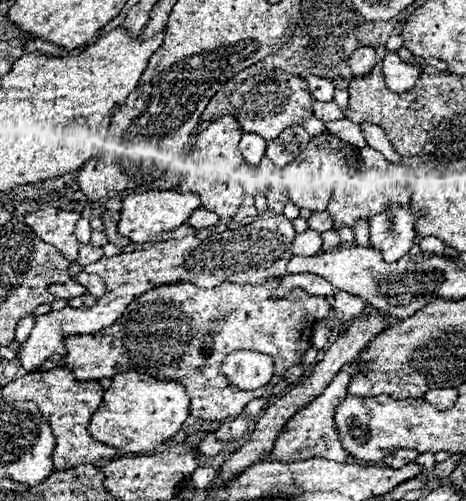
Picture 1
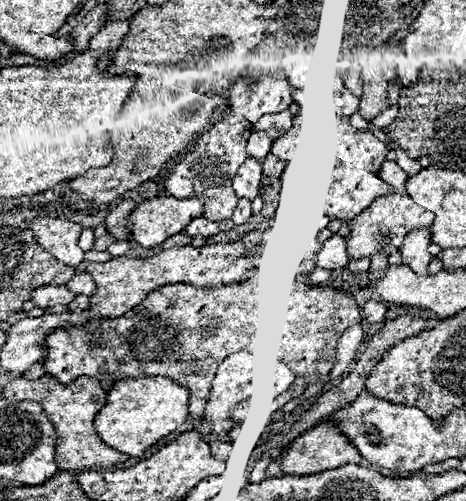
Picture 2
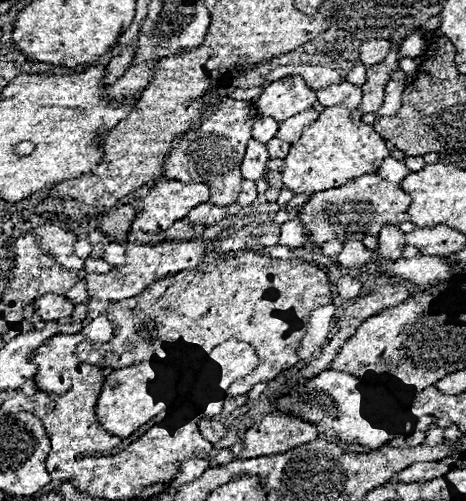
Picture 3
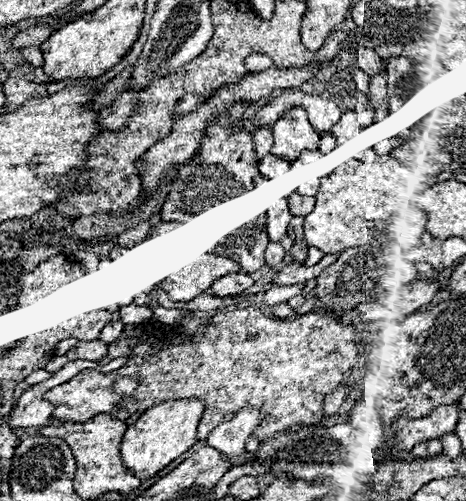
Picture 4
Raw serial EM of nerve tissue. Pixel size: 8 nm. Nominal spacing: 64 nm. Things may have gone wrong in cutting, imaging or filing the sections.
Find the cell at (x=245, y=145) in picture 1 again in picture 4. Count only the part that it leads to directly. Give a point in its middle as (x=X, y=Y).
(x=273, y=168)

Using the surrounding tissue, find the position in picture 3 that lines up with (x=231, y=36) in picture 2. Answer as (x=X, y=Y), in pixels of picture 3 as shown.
(x=270, y=38)

